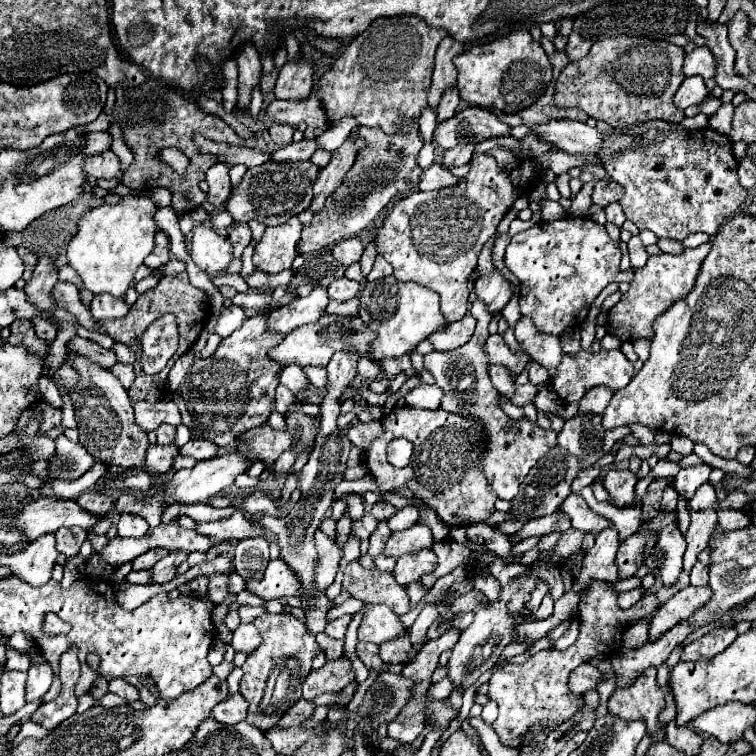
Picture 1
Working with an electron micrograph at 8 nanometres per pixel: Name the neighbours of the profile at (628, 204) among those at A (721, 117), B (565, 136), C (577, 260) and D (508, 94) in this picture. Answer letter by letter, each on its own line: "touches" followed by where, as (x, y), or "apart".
A: touches (718, 131)
B: touches (600, 144)
C: apart
D: apart

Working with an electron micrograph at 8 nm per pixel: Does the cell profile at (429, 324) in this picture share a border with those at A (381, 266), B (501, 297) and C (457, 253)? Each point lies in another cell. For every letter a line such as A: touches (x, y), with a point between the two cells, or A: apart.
A: touches (379, 279)
B: apart
C: touches (427, 288)

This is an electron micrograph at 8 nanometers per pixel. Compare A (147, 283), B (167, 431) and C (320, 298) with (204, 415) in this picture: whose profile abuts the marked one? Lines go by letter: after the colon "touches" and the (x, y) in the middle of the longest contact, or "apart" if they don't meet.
A: apart
B: apart
C: touches (268, 316)

